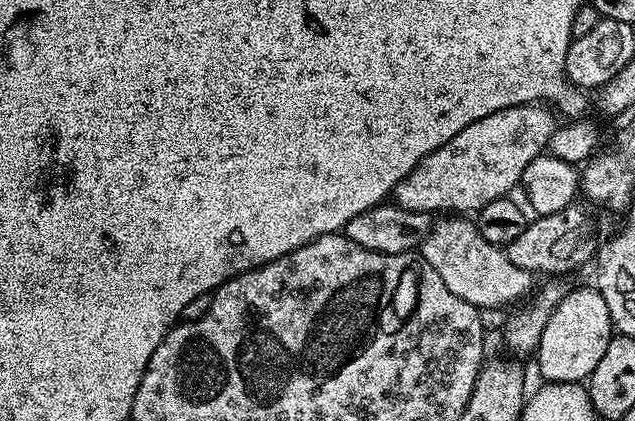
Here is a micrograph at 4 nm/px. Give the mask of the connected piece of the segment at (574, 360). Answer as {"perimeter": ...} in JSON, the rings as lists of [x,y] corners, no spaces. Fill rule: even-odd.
{"perimeter":[[[594,286],[589,288],[571,287],[569,294],[554,308],[553,314],[540,334],[538,351],[538,372],[546,382],[579,382],[589,381],[592,370],[604,358],[608,342],[615,331],[612,319],[609,318],[607,303]]]}

